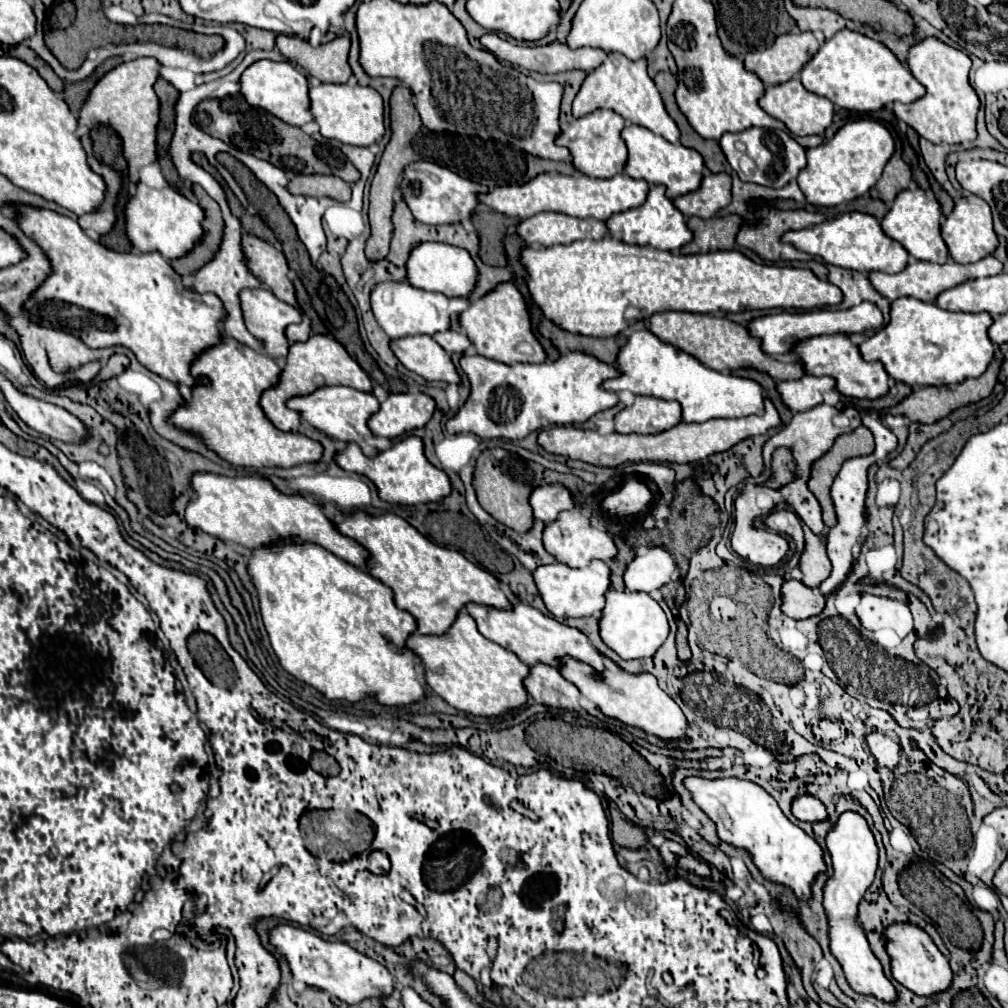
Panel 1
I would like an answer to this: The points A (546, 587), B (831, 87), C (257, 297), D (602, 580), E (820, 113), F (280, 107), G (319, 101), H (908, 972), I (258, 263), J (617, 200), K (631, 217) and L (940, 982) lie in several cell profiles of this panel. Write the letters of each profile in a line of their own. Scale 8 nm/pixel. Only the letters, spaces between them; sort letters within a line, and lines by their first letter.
A D
B
C
E
F
G
H L
I
J
K

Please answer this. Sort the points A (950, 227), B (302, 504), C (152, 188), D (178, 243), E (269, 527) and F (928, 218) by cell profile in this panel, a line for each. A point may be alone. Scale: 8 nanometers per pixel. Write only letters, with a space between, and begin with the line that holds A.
A
B E
C D
F

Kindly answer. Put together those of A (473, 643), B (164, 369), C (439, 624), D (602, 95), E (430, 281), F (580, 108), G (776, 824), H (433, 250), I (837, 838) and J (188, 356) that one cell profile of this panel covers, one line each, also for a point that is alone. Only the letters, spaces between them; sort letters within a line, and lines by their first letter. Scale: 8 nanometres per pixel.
A
B J
C
D F
E H
G
I

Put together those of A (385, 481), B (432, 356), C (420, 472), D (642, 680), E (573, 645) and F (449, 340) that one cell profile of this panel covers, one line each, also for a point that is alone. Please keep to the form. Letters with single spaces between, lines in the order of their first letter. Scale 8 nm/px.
A C
B
D
E
F

